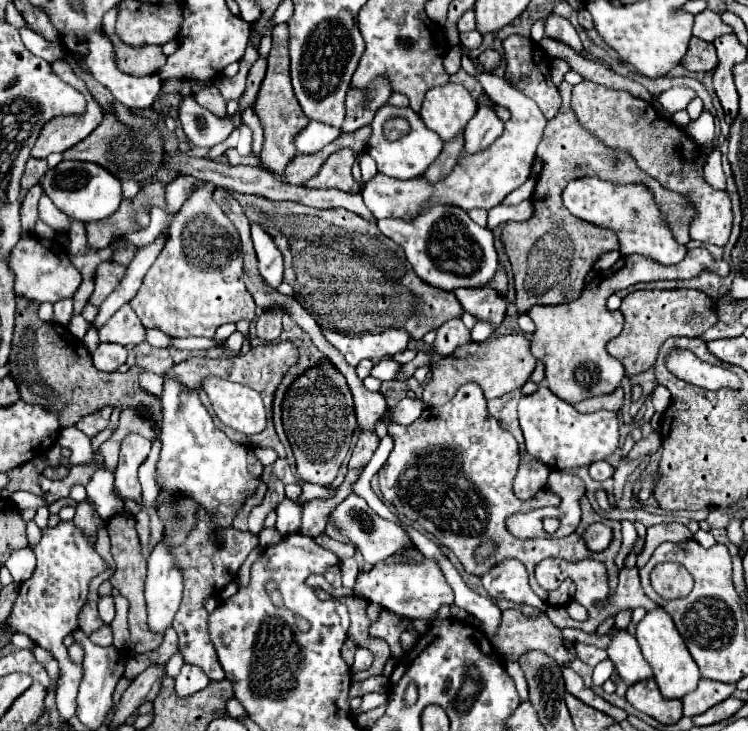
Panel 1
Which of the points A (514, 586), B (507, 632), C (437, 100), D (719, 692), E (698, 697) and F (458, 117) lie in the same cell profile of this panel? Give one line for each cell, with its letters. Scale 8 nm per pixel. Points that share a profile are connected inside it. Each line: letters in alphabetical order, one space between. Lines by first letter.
A
B
C F
D E

